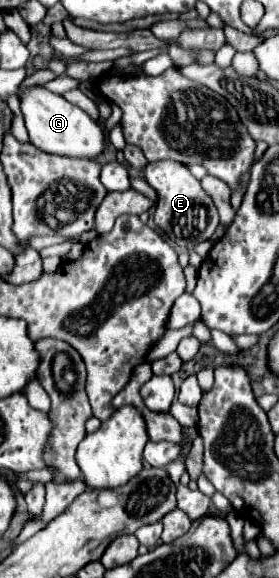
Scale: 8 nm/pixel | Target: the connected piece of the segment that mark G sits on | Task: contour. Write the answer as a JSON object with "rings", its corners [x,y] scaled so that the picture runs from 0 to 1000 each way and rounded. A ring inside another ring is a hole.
{"rings":[[[111,151],[75,168],[75,192],[104,227],[104,244],[161,265],[348,275],[376,258],[376,234],[348,209],[333,209],[290,185],[247,178],[219,164],[197,164],[154,151]]]}

